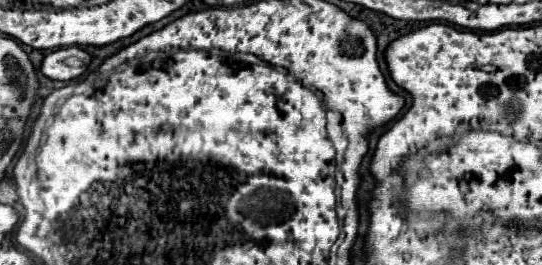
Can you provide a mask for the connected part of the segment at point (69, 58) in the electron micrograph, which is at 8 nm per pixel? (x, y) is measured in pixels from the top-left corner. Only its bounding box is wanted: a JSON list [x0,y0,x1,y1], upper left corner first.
[42,46,90,80]

